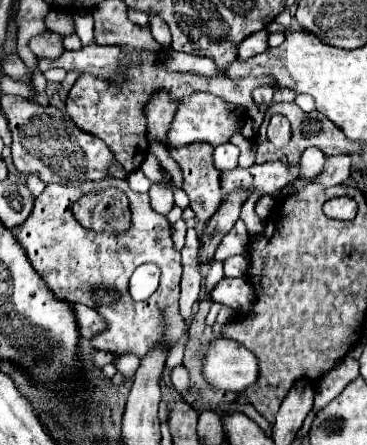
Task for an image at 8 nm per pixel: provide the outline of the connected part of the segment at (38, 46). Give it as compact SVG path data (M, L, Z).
M42 33L42 35L36 35L34 39L30 39L28 47L32 49L32 53L40 59L60 59L60 55L64 53L64 47L62 47L62 35L58 33Z

